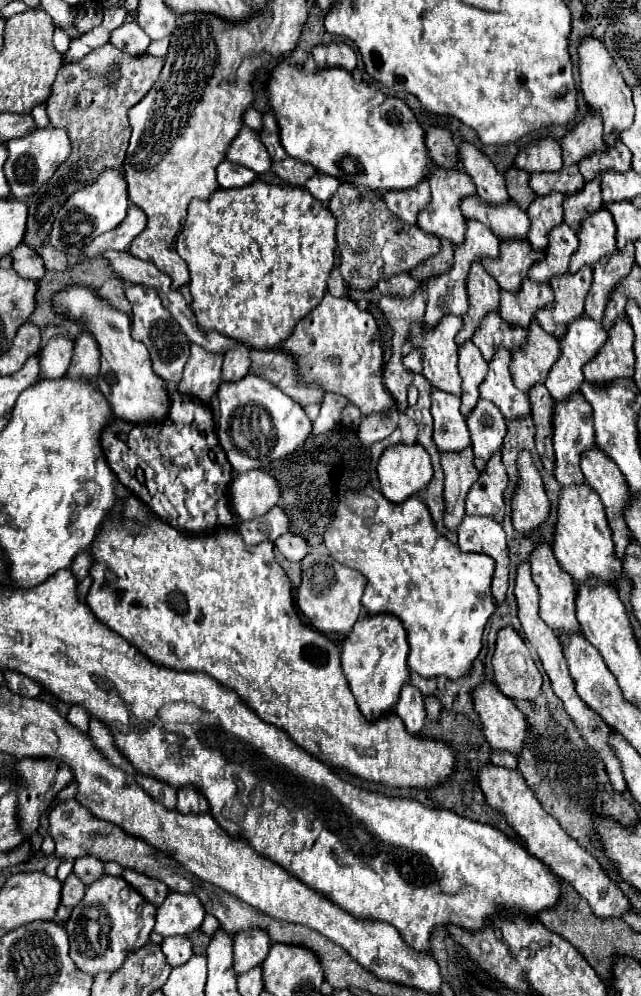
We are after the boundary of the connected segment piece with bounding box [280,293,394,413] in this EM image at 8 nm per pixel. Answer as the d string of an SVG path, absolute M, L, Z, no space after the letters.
M330 293L304 319L298 321L292 337L280 347L300 365L302 381L320 385L326 393L348 397L362 413L388 411L392 397L382 383L380 331L368 309L360 309L350 297L332 297Z

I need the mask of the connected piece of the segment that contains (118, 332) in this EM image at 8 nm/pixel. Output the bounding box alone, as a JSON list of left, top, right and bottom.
[52,285,168,423]

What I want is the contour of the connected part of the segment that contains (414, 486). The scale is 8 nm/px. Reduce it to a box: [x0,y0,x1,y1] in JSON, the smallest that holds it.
[378,443,430,503]

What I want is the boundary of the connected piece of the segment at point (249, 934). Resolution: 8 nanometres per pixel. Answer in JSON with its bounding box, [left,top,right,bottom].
[232,929,270,975]

